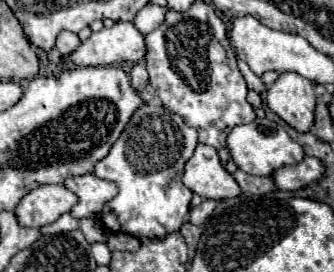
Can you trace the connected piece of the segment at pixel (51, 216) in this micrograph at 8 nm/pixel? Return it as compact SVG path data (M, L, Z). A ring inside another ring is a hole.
M64 184L40 186L20 200L16 206L16 216L20 226L42 228L56 222L62 214L70 212L76 202L76 194L72 194Z

